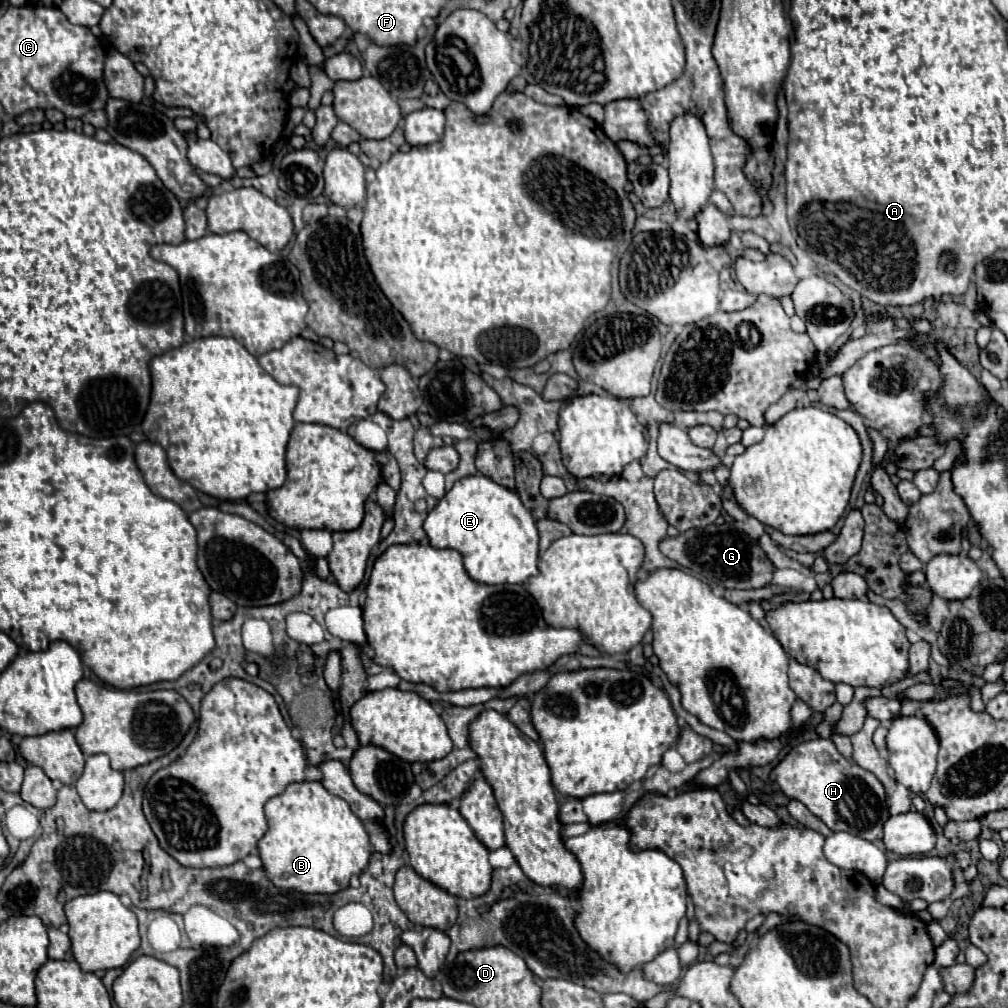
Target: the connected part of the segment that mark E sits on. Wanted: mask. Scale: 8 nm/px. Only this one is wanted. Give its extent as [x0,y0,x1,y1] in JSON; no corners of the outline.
[423,474,539,584]

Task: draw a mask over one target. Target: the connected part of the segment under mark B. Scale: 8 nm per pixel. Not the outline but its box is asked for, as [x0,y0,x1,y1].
[257,782,373,894]

